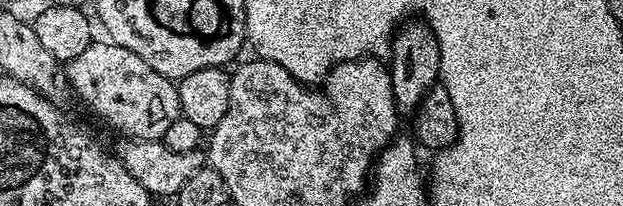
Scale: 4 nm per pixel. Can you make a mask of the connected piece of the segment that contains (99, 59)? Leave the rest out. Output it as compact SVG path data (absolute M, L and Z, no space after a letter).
M94 41L79 57L67 60L69 88L102 122L128 135L124 137L129 140L163 140L168 126L181 118L177 84L150 69L138 53L130 53L130 49L111 41L103 42Z

